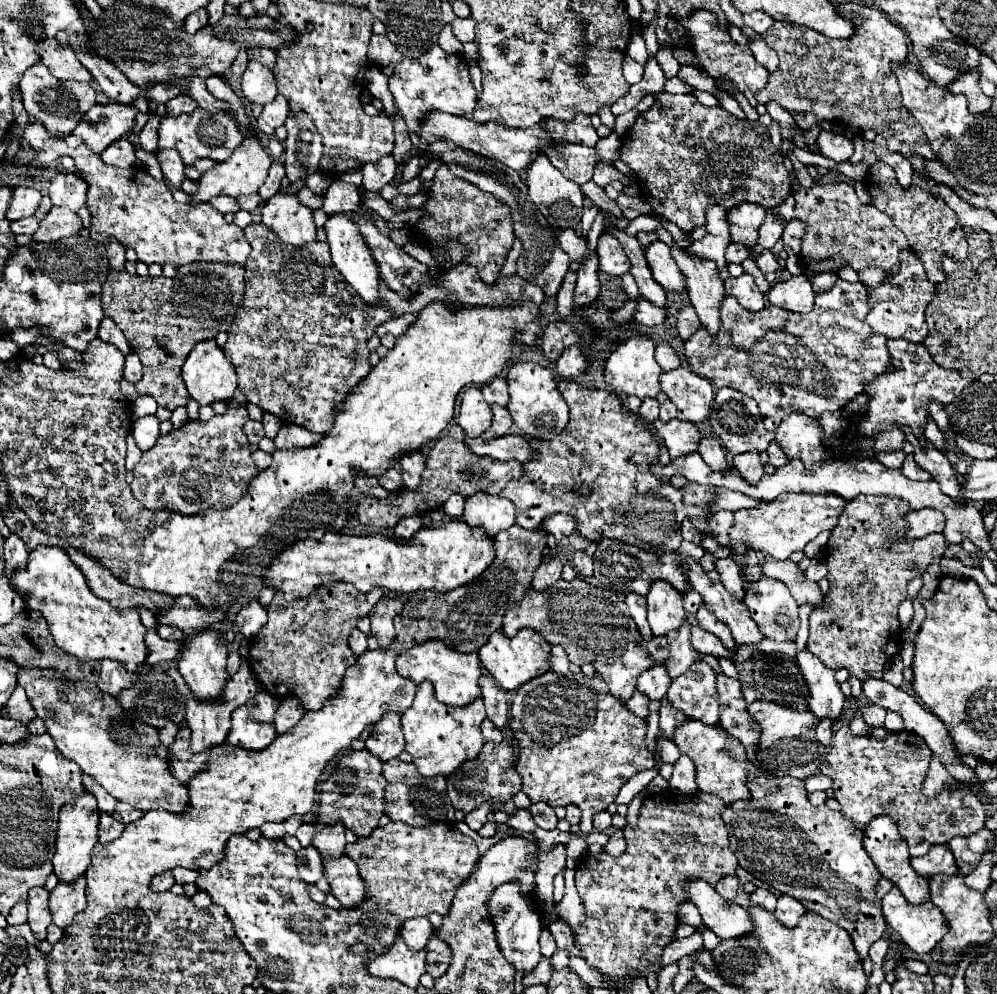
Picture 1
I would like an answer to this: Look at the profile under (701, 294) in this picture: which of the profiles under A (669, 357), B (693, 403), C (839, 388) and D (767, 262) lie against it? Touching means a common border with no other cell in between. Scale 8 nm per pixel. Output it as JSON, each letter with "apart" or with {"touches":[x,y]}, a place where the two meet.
{"A":"apart","B":"apart","C":{"touches":[720,321]},"D":"apart"}

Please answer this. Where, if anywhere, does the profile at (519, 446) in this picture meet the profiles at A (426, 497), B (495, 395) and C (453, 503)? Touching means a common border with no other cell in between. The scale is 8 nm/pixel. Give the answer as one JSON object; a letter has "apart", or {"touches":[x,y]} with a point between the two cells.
{"A":{"touches":[490,457]},"B":"apart","C":"apart"}

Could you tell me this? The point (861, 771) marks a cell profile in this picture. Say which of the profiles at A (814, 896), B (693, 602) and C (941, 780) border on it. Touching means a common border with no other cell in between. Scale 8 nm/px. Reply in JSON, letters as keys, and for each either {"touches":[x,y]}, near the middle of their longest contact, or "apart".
{"A":{"touches":[851,820]},"B":"apart","C":{"touches":[924,779]}}

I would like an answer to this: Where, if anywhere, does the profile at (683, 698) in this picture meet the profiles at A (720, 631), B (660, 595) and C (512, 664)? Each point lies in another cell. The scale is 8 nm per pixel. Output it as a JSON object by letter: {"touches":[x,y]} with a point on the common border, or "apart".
{"A":"apart","B":"apart","C":"apart"}

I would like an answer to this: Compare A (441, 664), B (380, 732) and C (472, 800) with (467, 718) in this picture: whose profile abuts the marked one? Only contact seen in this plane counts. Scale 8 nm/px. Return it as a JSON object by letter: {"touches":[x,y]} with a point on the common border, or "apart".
{"A":{"touches":[445,702]},"B":{"touches":[402,732]},"C":{"touches":[467,760]}}

